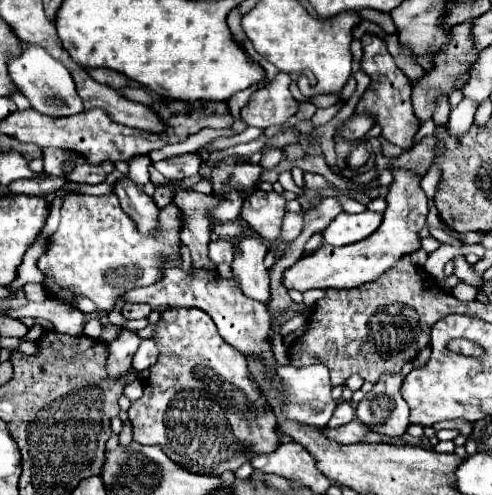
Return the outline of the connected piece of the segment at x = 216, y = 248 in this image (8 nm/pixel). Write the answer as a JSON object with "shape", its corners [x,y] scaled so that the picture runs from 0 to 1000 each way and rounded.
{"shape":[[[459,481],[431,485],[427,489],[427,525],[439,533],[447,533],[447,529],[467,533],[476,525],[476,485],[459,485]]]}

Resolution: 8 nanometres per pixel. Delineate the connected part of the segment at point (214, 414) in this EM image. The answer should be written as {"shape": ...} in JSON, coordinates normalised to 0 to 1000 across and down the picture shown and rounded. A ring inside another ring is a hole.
{"shape":[[[402,622],[333,626],[309,683],[325,711],[321,731],[305,739],[305,764],[301,776],[293,776],[289,804],[268,812],[260,828],[276,893],[325,897],[329,909],[378,949],[431,962],[447,962],[459,949],[484,949],[516,913],[528,917],[565,905],[569,877],[561,873],[561,840],[549,832],[541,800],[533,800],[524,772],[508,756],[500,723],[447,683],[423,634],[411,634]],[[541,832],[549,832],[545,853],[533,844]]]}

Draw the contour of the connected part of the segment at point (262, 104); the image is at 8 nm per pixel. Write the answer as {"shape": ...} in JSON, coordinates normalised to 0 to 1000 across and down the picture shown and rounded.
{"shape":[[[569,145],[553,166],[520,182],[504,214],[492,218],[496,246],[504,255],[537,263],[589,242],[606,226],[606,202],[585,182],[589,166],[593,166],[589,154]]]}

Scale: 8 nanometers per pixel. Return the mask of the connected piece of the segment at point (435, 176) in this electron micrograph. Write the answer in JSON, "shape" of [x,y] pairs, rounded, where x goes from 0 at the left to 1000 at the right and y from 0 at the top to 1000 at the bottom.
{"shape":[[[880,331],[870,349],[858,360],[854,372],[870,402],[882,400],[890,364],[894,364],[894,345],[890,343],[890,335]]]}

